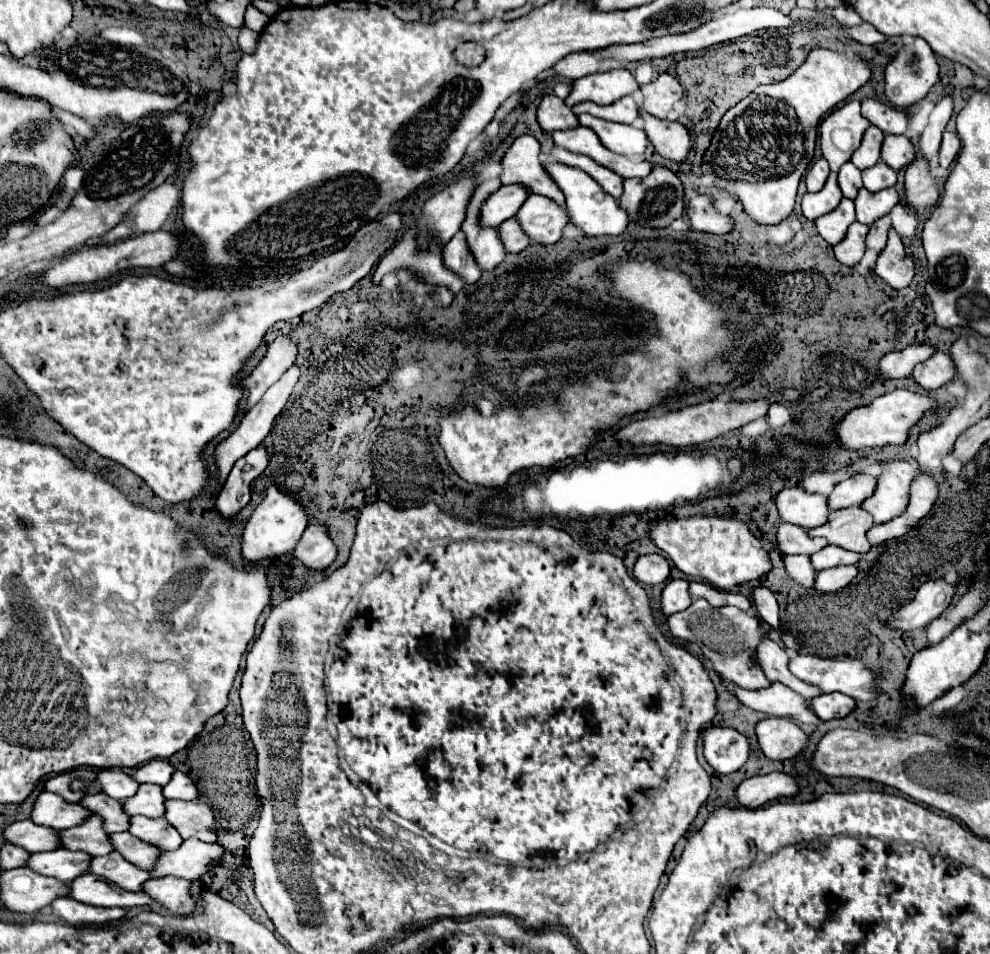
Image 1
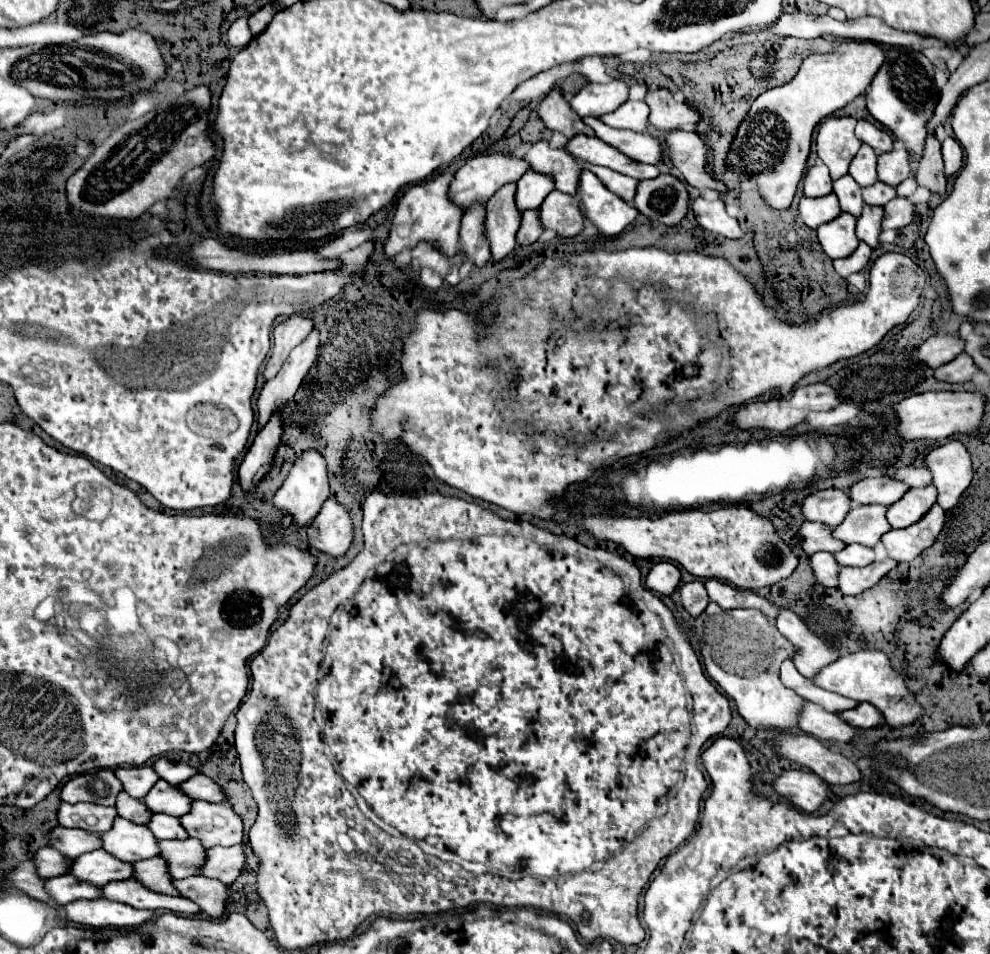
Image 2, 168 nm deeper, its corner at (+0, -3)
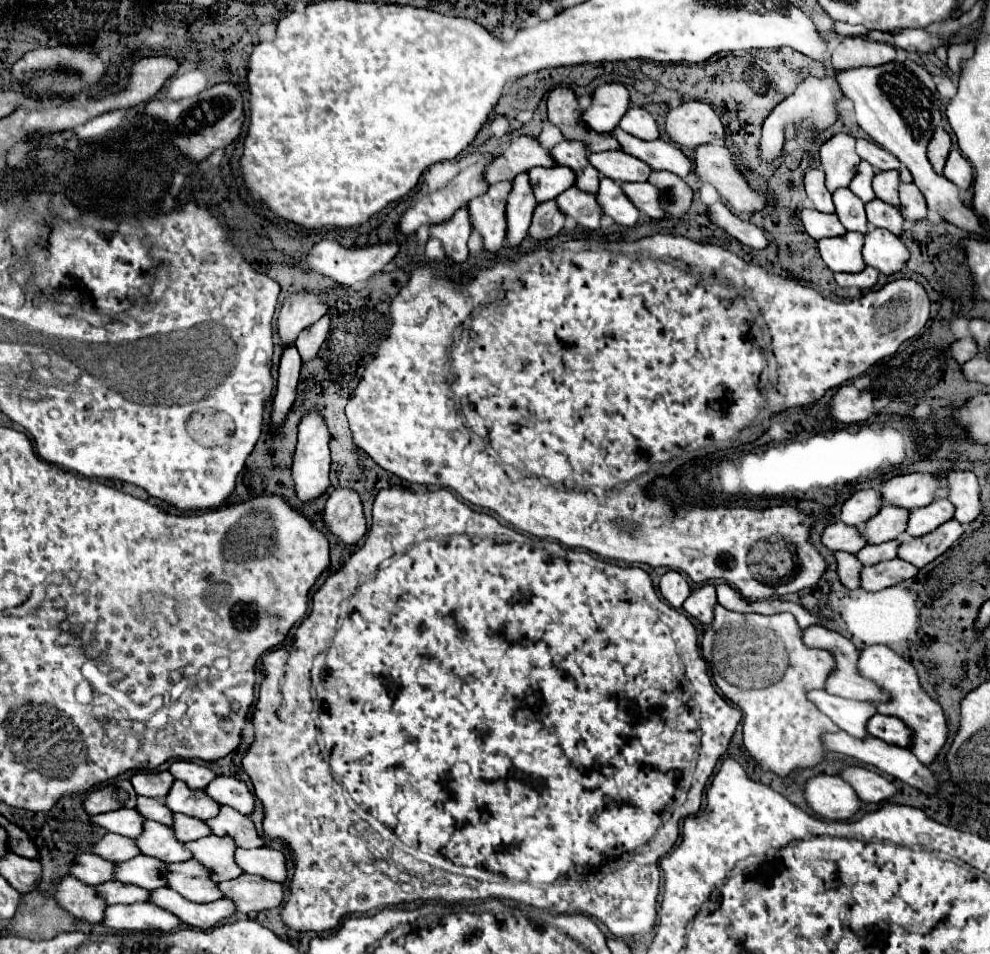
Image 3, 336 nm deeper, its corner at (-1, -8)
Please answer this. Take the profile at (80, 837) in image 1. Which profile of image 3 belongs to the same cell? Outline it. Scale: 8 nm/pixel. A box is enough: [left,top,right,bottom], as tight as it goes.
[136,821,192,863]

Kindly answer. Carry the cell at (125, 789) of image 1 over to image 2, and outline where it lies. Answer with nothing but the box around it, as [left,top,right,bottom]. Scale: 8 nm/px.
[115,766,159,798]

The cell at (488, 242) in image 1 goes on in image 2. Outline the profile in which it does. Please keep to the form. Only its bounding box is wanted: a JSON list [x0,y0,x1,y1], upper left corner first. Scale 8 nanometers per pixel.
[485,184,521,262]

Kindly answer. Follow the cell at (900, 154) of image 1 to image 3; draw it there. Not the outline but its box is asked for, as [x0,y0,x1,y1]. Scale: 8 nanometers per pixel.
[874,171,900,207]

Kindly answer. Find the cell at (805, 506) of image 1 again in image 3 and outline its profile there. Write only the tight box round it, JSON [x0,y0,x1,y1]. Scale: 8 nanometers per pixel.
[840,489,884,527]

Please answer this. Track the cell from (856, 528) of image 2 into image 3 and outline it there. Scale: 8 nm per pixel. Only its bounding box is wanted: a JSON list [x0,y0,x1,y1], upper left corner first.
[862,505,908,543]

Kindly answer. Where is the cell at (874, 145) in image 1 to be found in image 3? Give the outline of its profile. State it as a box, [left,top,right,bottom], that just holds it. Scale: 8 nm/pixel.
[850,161,874,203]

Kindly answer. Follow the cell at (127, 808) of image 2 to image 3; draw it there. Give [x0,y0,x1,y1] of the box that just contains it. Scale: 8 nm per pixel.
[138,797,174,825]

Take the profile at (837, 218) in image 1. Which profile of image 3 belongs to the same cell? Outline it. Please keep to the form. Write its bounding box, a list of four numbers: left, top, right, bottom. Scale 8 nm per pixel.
[818,233,866,273]

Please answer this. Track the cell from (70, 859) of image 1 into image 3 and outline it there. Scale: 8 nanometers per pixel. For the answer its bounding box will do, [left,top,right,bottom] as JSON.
[116,857,166,889]

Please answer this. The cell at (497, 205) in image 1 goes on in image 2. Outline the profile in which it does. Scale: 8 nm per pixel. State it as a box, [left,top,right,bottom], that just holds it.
[515,172,553,212]

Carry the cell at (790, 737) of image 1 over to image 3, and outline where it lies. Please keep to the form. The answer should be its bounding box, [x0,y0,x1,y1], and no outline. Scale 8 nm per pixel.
[840,767,896,803]

